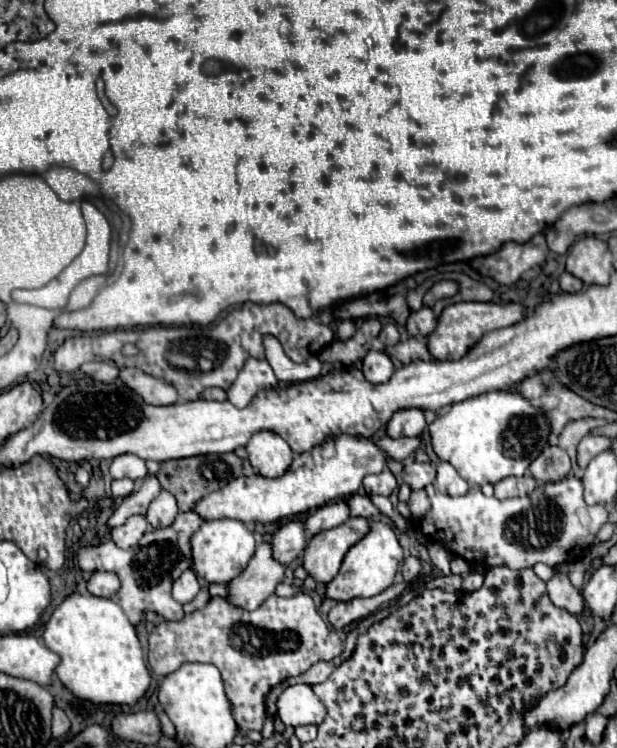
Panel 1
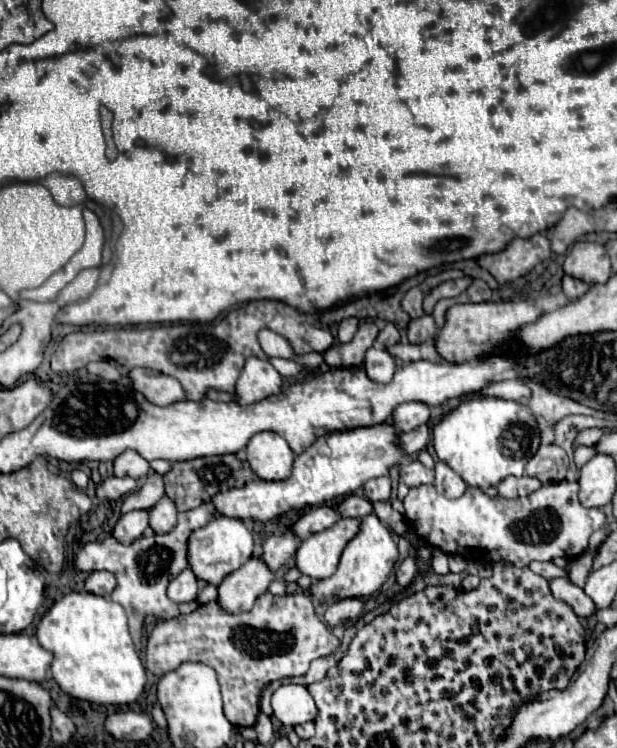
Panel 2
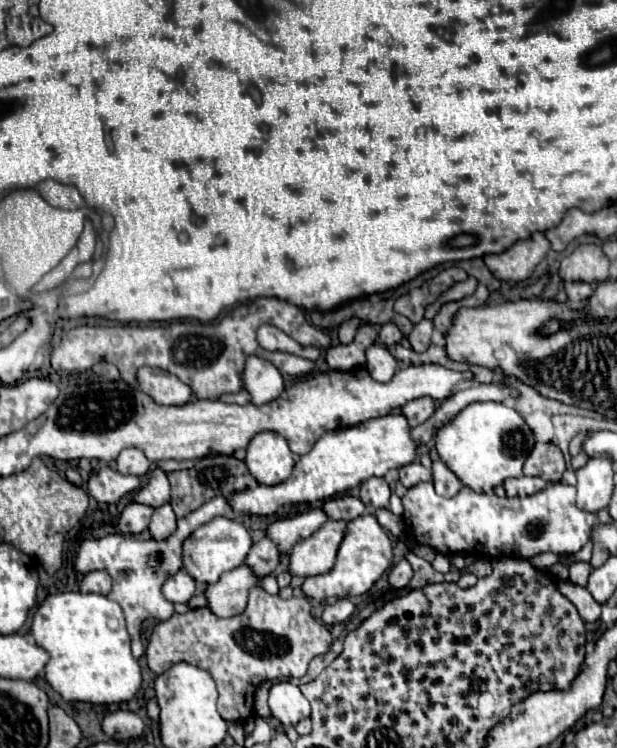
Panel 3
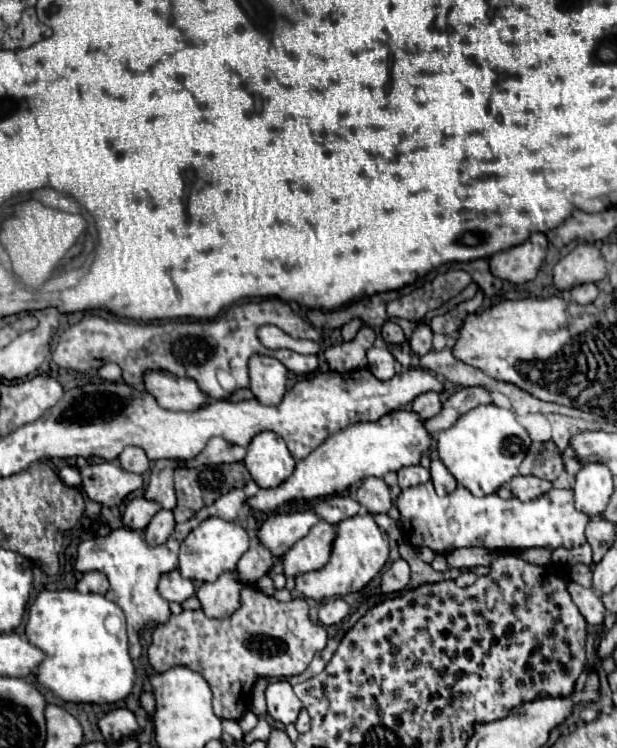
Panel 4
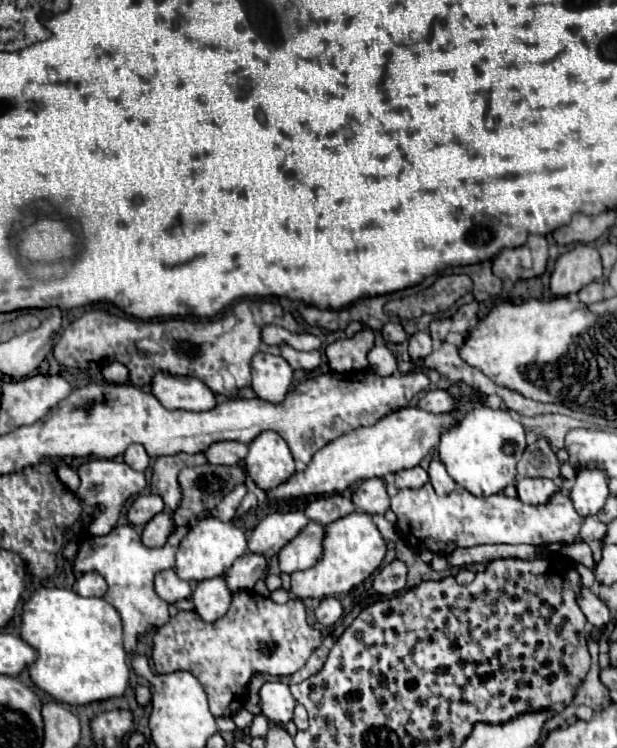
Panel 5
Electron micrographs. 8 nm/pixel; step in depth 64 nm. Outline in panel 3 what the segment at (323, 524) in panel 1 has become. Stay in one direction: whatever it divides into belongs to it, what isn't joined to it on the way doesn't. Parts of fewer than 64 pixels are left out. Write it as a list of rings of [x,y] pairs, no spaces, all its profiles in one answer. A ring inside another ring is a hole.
[[[314,508],[294,518],[272,522],[266,532],[272,540],[276,540],[276,544],[280,544],[280,548],[284,548],[284,552],[288,552],[300,540],[312,536],[326,520],[328,520],[328,514],[322,508]]]

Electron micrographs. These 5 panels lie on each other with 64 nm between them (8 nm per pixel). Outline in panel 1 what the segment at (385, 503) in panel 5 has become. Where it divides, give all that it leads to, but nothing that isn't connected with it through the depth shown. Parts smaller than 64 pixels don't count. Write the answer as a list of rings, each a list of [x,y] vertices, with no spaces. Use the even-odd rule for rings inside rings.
[[[384,468],[378,474],[370,474],[364,478],[364,490],[366,494],[382,494],[382,496],[390,496],[394,490],[398,488],[394,474],[390,472],[390,468]]]

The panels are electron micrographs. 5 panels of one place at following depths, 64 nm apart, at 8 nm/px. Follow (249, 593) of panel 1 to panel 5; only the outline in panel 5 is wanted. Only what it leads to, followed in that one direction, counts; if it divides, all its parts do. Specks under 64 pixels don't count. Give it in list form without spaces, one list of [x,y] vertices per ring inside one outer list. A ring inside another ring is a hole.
[[[224,576],[204,580],[198,584],[198,588],[192,594],[192,600],[196,604],[196,612],[200,618],[214,622],[226,614],[226,610],[232,604],[232,590],[226,584]]]

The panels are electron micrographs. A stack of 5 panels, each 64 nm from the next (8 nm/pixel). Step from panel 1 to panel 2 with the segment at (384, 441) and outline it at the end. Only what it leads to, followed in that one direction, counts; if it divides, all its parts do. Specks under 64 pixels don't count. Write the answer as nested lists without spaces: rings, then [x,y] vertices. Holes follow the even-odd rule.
[[[424,424],[424,426],[420,426],[420,428],[416,428],[416,430],[408,432],[408,434],[400,434],[400,438],[396,440],[396,446],[402,448],[404,454],[414,456],[416,452],[420,452],[426,446],[428,438],[430,438],[430,430]]]

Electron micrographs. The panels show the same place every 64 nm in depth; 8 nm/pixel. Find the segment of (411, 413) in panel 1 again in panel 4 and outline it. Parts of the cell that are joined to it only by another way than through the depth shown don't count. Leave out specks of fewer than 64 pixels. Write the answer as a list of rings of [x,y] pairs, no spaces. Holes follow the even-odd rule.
[[[426,392],[420,394],[414,402],[412,402],[412,412],[420,414],[420,420],[428,420],[432,418],[436,412],[440,412],[440,396],[436,396],[436,392]]]

